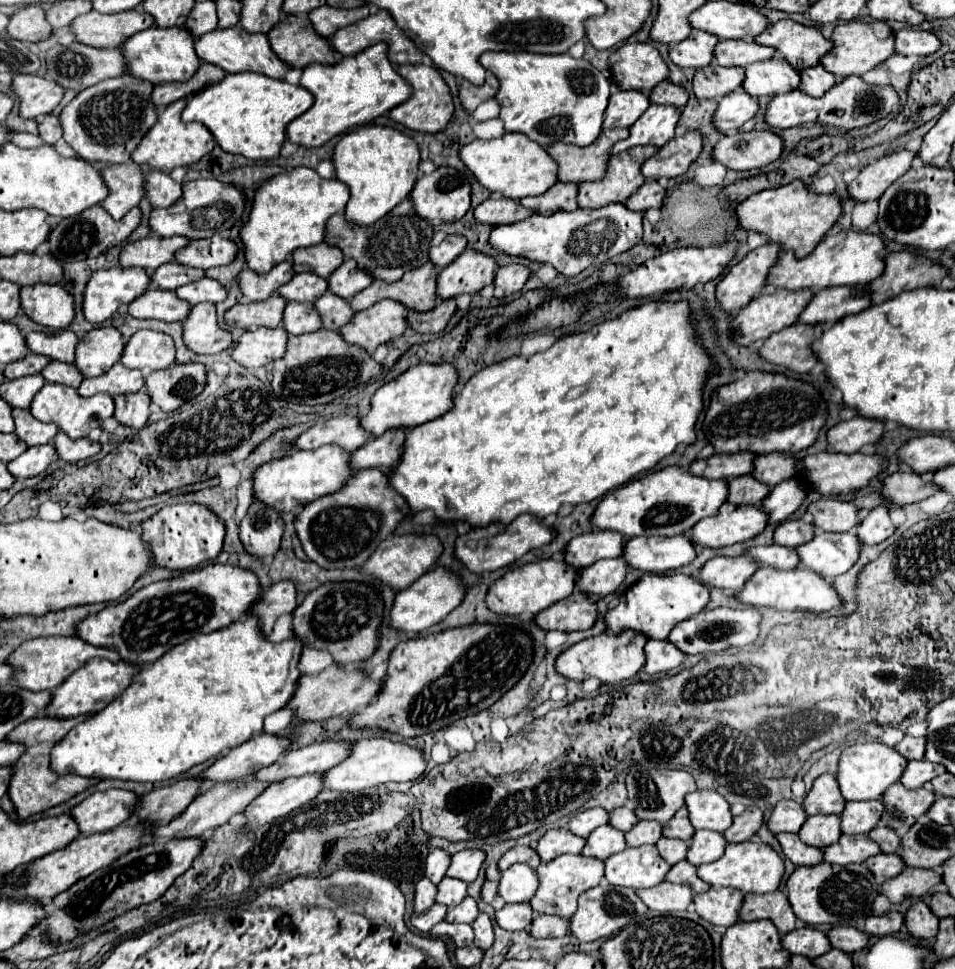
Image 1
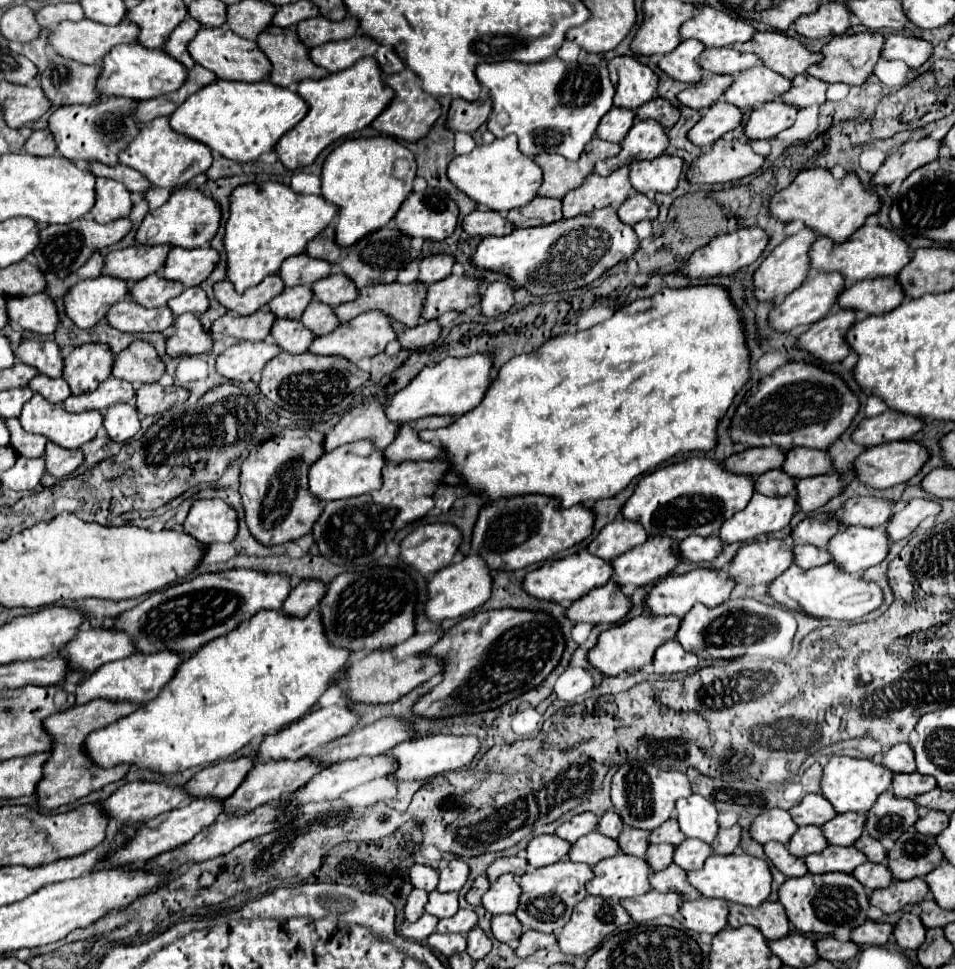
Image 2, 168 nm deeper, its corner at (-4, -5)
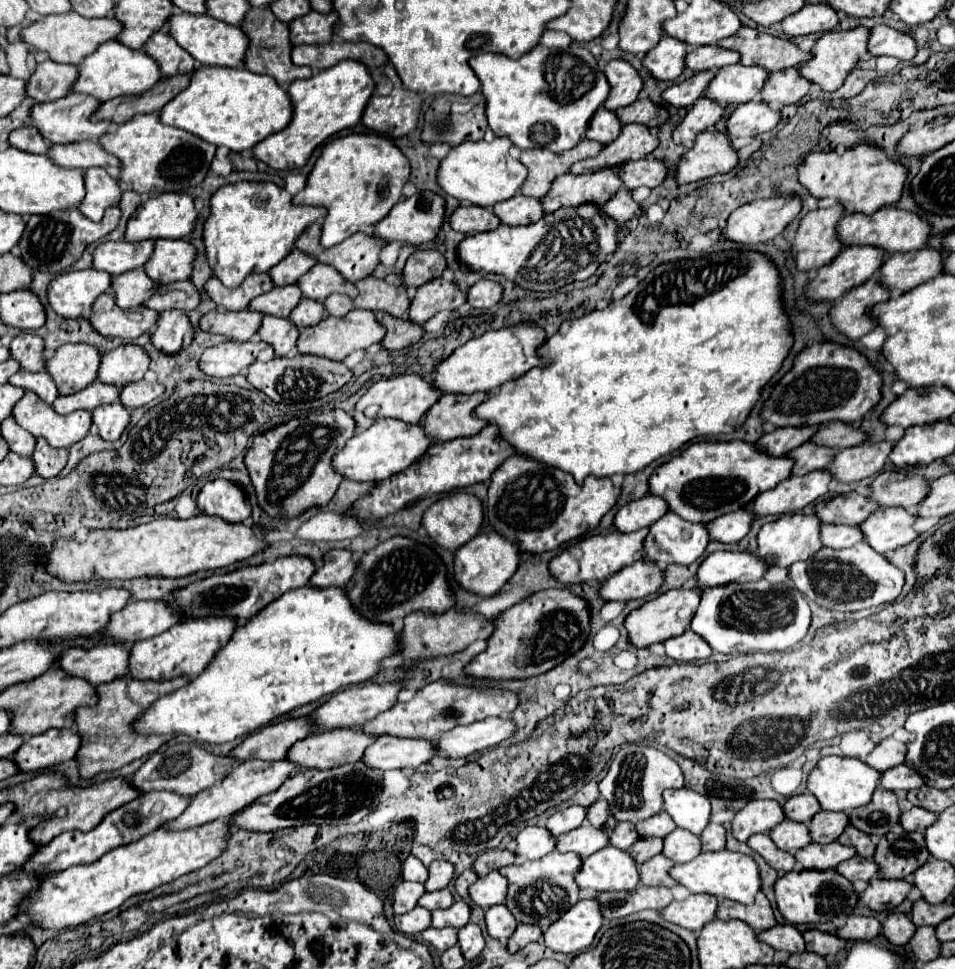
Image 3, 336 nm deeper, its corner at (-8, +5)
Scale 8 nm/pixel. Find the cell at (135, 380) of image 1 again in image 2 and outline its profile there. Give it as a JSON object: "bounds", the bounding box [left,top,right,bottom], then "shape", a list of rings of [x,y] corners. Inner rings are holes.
{"bounds":[63,378,135,412],"shape":[[[107,378],[99,384],[97,390],[85,392],[79,396],[69,396],[63,406],[69,412],[83,412],[83,410],[107,410],[113,404],[119,402],[131,402],[135,400],[135,388],[127,380],[119,378]]]}

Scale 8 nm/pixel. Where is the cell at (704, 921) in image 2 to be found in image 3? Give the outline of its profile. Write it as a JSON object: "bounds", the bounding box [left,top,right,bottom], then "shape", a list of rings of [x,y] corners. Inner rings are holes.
{"bounds":[661,894,715,934],"shape":[[[691,894],[681,902],[671,902],[667,908],[661,910],[661,916],[671,924],[699,934],[699,928],[703,928],[703,924],[715,918],[715,904],[715,896]]]}

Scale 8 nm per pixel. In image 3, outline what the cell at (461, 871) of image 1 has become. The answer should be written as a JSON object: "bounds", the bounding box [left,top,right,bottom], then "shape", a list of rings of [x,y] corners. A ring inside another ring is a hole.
{"bounds":[425,860,453,892],"shape":[[[435,860],[429,864],[429,878],[425,882],[425,890],[433,892],[433,890],[441,890],[447,888],[447,884],[453,880],[453,864],[449,864],[447,860]]]}

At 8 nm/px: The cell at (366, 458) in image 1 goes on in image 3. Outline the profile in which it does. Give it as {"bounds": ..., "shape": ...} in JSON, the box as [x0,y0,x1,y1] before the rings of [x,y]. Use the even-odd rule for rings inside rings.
{"bounds":[423,392,487,442],"shape":[[[487,392],[445,394],[425,416],[423,428],[435,442],[447,442],[461,436],[475,436],[487,426],[487,420],[475,416],[475,408],[487,400]]]}

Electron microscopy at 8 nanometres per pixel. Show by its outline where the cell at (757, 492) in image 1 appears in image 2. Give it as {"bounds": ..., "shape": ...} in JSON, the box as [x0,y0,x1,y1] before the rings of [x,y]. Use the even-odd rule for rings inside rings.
{"bounds":[755,470,795,496],"shape":[[[771,470],[755,478],[755,492],[763,496],[787,496],[795,490],[795,480],[783,474],[783,470]]]}

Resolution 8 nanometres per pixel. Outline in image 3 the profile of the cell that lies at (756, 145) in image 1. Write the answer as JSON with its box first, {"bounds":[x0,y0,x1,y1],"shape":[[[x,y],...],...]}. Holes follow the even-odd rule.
{"bounds":[675,130,737,184],"shape":[[[717,130],[699,132],[695,138],[695,146],[687,150],[675,170],[677,184],[691,184],[703,178],[725,174],[737,166],[737,154],[731,148],[731,140],[727,134]]]}

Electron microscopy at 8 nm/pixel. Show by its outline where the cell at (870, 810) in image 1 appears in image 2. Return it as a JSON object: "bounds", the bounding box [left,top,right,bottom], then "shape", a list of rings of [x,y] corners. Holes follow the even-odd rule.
{"bounds":[823,812,867,846],"shape":[[[845,812],[837,814],[831,822],[823,824],[823,834],[827,836],[829,844],[835,846],[853,846],[867,824],[867,814],[863,812]]]}

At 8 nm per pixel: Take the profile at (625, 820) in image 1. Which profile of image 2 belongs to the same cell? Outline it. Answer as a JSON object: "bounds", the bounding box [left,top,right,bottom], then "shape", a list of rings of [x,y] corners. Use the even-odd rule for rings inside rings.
{"bounds":[597,812,623,838],"shape":[[[605,812],[599,820],[599,828],[597,828],[601,834],[609,836],[609,838],[617,838],[623,830],[623,820],[619,818],[619,814],[615,812]]]}

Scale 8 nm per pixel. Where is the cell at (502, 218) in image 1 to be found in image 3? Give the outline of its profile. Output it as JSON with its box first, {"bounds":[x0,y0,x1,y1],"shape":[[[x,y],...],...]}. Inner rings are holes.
{"bounds":[449,206,499,234],"shape":[[[459,206],[451,218],[449,224],[455,232],[463,234],[475,234],[475,232],[489,232],[499,226],[499,220],[495,220],[491,208],[475,208],[475,206]]]}

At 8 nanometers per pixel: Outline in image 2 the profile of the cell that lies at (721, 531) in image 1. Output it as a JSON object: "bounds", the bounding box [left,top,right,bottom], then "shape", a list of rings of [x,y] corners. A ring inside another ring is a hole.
{"bounds":[719,494,795,544],"shape":[[[753,494],[747,508],[723,522],[719,538],[725,544],[763,540],[771,532],[777,532],[789,524],[795,514],[795,496],[769,498]]]}

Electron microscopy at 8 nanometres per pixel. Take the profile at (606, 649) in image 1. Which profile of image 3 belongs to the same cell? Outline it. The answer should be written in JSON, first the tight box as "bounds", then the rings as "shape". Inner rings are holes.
{"bounds":[625,586,701,648],"shape":[[[697,586],[695,588],[673,588],[673,590],[659,594],[653,600],[647,600],[641,608],[633,610],[625,620],[625,628],[629,632],[631,644],[639,648],[647,648],[655,642],[665,642],[681,634],[685,628],[689,628],[689,622],[699,606],[699,600],[701,600],[701,588]]]}

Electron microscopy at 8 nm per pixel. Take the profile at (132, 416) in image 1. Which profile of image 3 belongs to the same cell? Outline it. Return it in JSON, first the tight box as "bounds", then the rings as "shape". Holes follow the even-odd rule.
{"bounds":[93,402,129,440],"shape":[[[119,402],[105,404],[103,408],[93,410],[93,424],[103,440],[117,440],[129,424],[129,412],[127,408],[121,408]]]}

